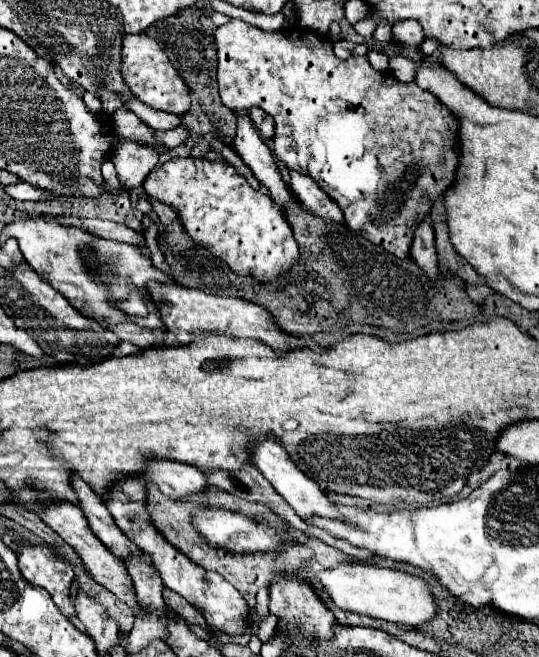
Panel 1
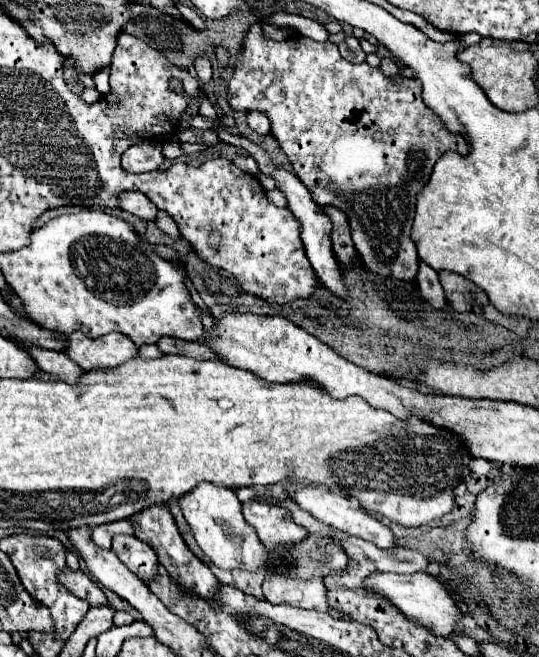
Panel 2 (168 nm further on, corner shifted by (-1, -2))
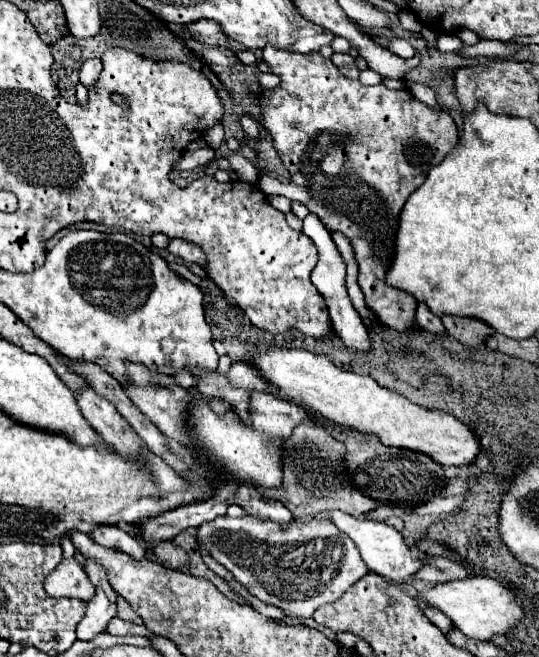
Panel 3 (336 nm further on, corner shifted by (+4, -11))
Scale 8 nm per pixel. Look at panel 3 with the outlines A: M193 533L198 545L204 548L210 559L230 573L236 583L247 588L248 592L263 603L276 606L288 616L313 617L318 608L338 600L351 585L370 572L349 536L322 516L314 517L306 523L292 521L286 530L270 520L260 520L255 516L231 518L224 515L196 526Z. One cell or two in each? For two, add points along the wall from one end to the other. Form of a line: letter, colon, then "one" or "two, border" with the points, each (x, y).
A: one

